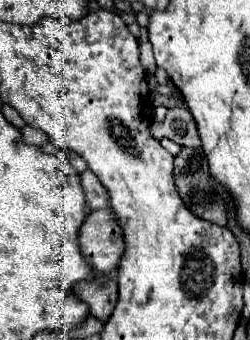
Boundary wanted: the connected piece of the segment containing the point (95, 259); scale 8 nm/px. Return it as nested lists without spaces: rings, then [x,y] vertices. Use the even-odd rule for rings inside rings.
[[[111,208],[95,210],[81,226],[81,250],[95,272],[109,274],[117,268],[123,252],[123,228]]]

